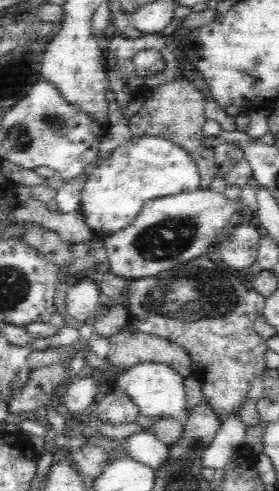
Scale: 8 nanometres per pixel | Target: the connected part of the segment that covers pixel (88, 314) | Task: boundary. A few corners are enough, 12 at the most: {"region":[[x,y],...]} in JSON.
{"region":[[70,280],[66,312],[78,322],[93,322],[102,300],[101,284]]}

